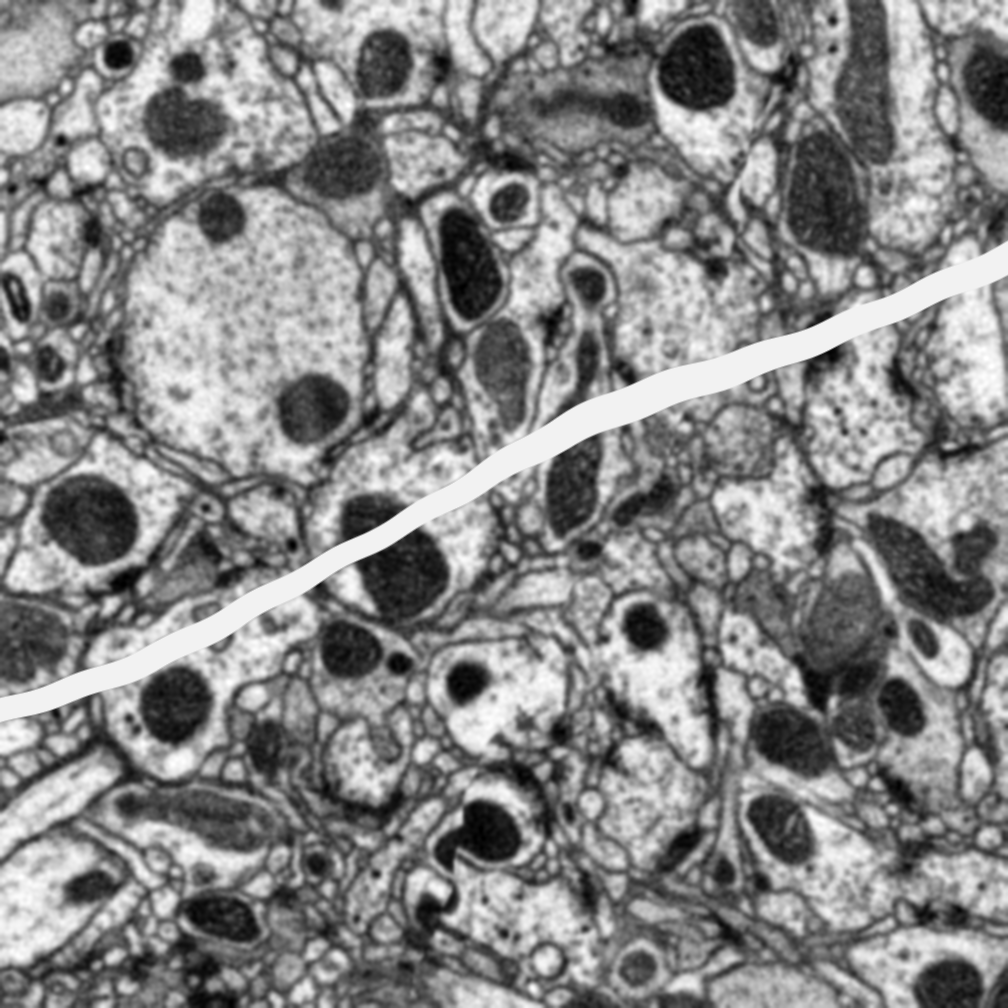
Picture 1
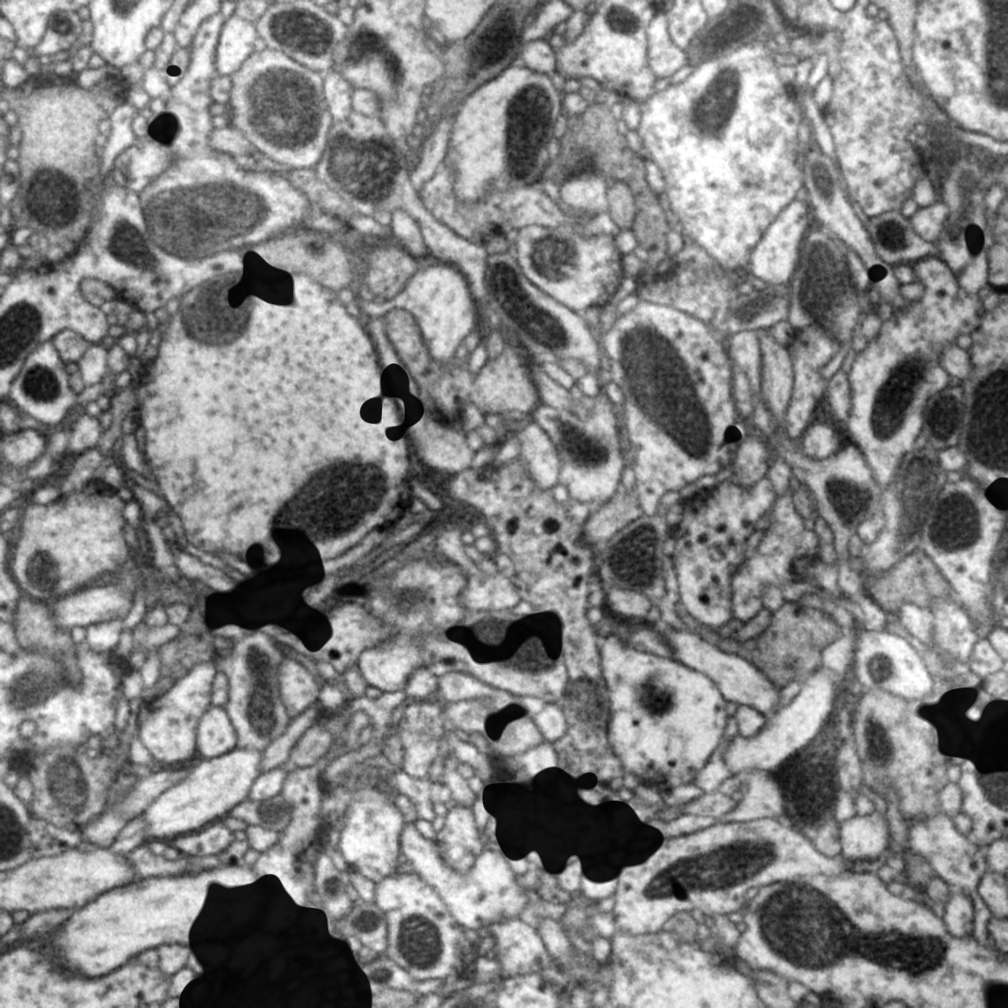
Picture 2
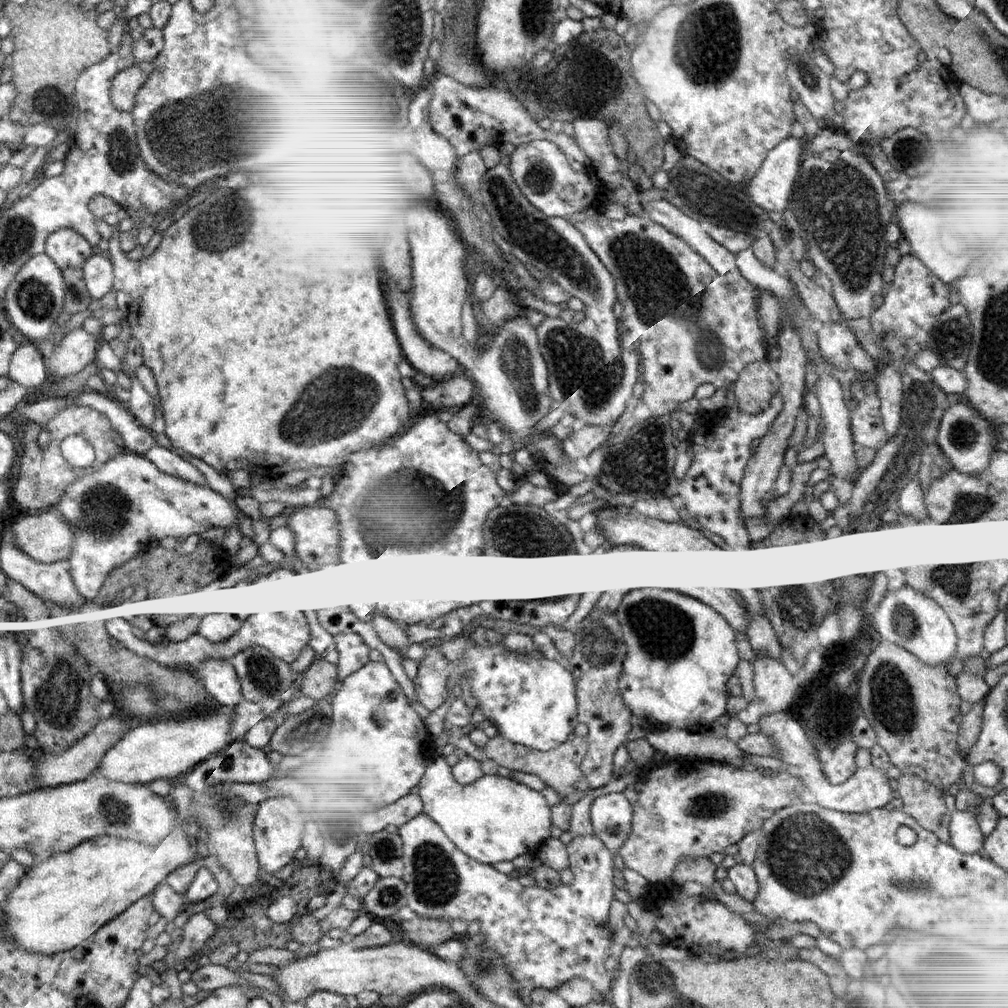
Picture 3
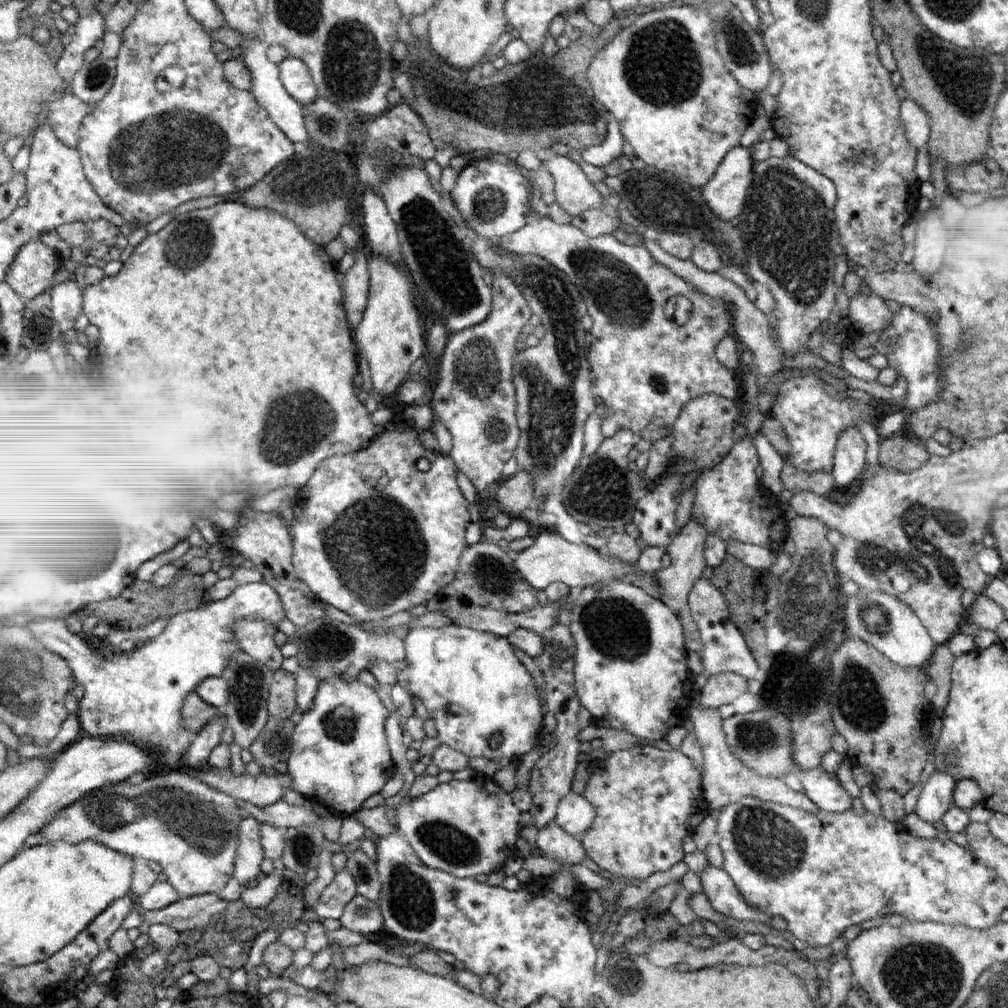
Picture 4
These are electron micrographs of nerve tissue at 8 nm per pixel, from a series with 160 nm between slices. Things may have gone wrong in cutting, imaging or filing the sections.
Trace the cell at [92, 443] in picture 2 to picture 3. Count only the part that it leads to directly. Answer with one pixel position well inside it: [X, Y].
[72, 354]

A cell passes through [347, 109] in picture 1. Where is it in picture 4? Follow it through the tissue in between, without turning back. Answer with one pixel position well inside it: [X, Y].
[298, 78]

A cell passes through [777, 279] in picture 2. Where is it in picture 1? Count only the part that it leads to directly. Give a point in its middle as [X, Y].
[756, 175]

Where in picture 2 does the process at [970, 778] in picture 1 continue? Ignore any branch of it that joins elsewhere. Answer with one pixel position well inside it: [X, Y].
[959, 916]

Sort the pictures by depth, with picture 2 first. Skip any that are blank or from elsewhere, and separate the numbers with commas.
2, 3, 4, 1

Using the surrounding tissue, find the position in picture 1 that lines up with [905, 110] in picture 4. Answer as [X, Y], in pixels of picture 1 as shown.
[949, 87]

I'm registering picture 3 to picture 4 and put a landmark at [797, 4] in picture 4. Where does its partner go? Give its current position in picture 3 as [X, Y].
[839, 7]

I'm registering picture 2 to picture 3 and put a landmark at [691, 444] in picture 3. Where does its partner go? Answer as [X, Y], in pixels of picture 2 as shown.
[674, 541]

